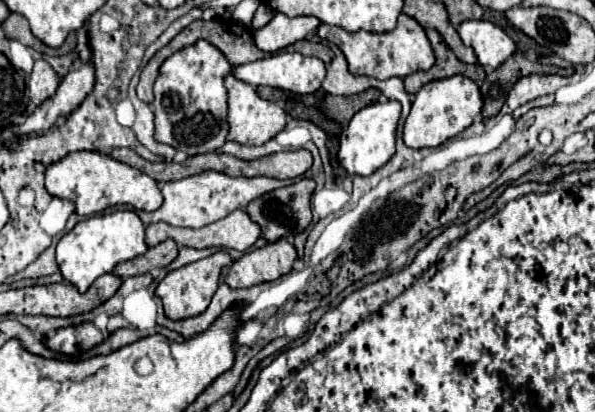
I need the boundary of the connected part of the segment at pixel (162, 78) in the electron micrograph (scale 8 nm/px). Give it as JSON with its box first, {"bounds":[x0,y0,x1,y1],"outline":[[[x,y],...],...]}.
{"bounds":[155,40,231,156],"outline":[[[199,40],[167,58],[155,82],[155,140],[183,150],[189,156],[215,152],[223,146],[227,126],[225,76],[231,72],[227,58],[209,42]]]}

